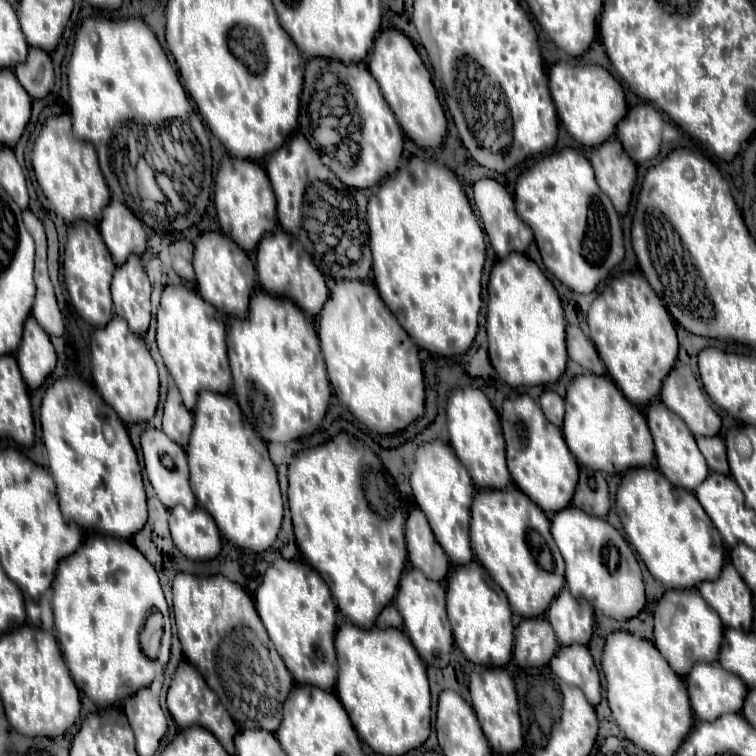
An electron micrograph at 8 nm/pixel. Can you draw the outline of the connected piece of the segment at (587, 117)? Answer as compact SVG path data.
M553 64L549 70L549 90L555 100L559 120L583 146L597 146L601 140L615 136L617 122L627 112L621 84L599 64Z

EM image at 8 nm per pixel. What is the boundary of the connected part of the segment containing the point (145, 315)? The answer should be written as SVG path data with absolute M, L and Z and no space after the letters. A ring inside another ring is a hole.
M137 254L129 256L127 262L115 268L111 292L115 314L125 318L135 334L143 336L151 320L151 282Z

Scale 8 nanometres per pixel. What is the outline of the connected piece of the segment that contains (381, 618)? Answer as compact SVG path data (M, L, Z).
M387 604L381 614L377 616L377 622L375 622L379 628L403 628L403 620L401 620L401 614L399 610L395 608L395 604Z

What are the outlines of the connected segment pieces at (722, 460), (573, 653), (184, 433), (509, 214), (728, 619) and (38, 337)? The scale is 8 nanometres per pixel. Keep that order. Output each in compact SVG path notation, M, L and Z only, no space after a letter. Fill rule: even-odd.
M697 436L697 444L699 444L701 454L707 460L707 466L713 472L729 474L727 456L725 456L725 442L719 436Z
M581 644L561 646L557 654L551 658L549 666L563 682L581 688L593 706L599 704L601 700L599 672L587 646Z
M175 386L169 388L163 404L163 430L177 444L185 446L189 442L189 432L193 424L193 412L185 408L181 394Z
M483 178L479 182L475 182L473 186L473 202L475 202L475 210L481 216L483 228L491 240L491 246L495 250L495 254L499 258L505 258L509 252L525 252L529 242L533 240L533 230L517 216L515 212L515 204L511 194L505 190L503 184L499 184L493 178Z
M727 562L715 580L699 584L701 596L729 628L753 628L753 594L741 574Z
M29 316L23 328L23 340L17 350L17 362L29 388L39 388L47 374L55 368L57 354L49 340L49 334L39 322Z

